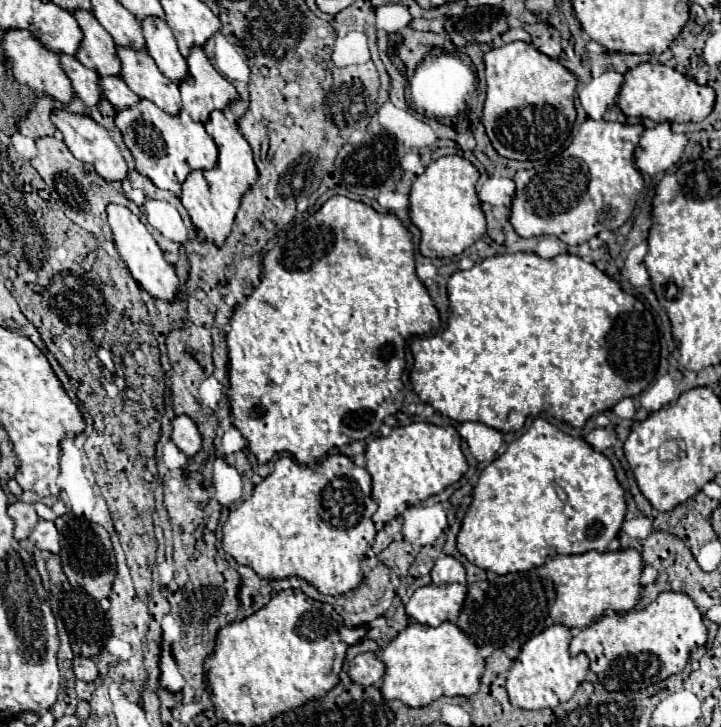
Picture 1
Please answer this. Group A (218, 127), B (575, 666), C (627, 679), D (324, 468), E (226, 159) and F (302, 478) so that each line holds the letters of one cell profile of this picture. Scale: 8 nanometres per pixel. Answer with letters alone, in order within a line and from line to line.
A E
B
C
D F

